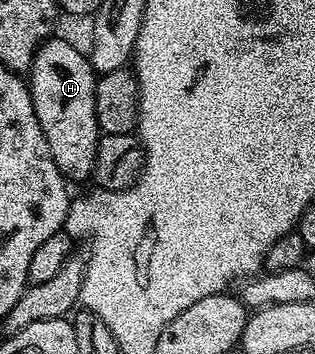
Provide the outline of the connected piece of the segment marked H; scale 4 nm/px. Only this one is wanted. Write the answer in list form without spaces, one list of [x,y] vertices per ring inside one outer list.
[[[57,39],[46,40],[44,44],[38,46],[37,52],[33,55],[33,65],[27,73],[29,93],[31,102],[35,106],[35,118],[39,118],[39,126],[43,130],[43,138],[47,138],[47,146],[55,166],[59,166],[62,176],[70,181],[88,181],[93,170],[99,139],[99,129],[95,118],[95,86],[98,73],[94,72],[88,55],[82,49],[80,52],[75,45]]]

